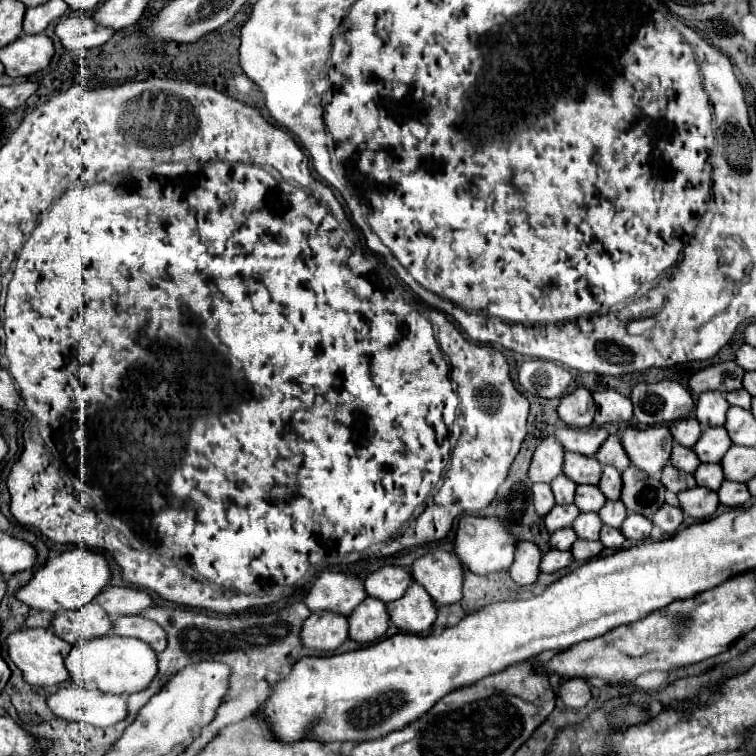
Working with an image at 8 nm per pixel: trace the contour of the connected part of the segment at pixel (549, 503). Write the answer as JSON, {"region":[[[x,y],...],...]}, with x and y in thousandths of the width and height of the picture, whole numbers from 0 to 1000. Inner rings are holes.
{"region":[[[720,638],[704,643],[704,661],[706,661],[706,672],[709,672],[712,683],[722,683],[735,667],[730,659],[728,640],[720,640]]]}

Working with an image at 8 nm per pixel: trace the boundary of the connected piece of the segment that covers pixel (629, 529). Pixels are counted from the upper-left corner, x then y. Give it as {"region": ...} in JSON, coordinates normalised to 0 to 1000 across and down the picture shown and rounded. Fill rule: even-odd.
{"region":[[[831,680],[831,685],[825,688],[823,693],[823,706],[828,712],[836,712],[836,714],[857,714],[860,709],[860,701],[862,701],[862,688],[860,685],[852,685],[847,680]]]}

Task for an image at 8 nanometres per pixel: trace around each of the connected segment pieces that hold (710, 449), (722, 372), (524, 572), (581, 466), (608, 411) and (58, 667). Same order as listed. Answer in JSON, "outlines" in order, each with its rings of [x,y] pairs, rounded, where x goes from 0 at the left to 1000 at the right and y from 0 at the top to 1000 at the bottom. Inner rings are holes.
{"outlines":[[[[939,563],[929,571],[926,582],[918,590],[918,598],[929,611],[952,611],[952,606],[963,598],[966,590],[968,582],[963,579],[958,563]]],[[[963,476],[963,479],[942,481],[942,484],[923,489],[913,500],[913,513],[921,521],[929,521],[934,516],[952,516],[952,519],[979,516],[981,497],[984,497],[984,489],[971,476]]],[[[685,717],[683,741],[675,749],[677,767],[688,775],[706,772],[714,762],[714,743],[717,743],[717,730],[706,717]]],[[[746,601],[746,627],[762,640],[791,640],[796,627],[796,614],[788,606],[778,606],[772,601]]],[[[810,513],[786,519],[786,529],[791,537],[786,561],[796,563],[802,558],[831,558],[836,553],[836,529]]],[[[32,831],[11,841],[11,865],[16,876],[29,886],[32,899],[42,907],[71,907],[90,899],[90,886],[85,870],[95,862],[95,852],[79,847],[69,833],[56,831]]]]}

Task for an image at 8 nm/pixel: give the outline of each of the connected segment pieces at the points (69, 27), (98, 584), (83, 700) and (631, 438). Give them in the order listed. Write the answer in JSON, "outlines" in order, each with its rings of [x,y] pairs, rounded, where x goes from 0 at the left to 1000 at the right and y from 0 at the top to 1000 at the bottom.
{"outlines":[[[[87,21],[77,29],[74,48],[90,66],[119,66],[140,58],[151,48],[151,40],[122,29],[122,24]]],[[[98,725],[66,738],[61,749],[56,749],[45,759],[45,765],[32,778],[24,780],[21,788],[24,794],[48,807],[63,807],[63,810],[106,807],[140,778],[146,765],[148,765],[148,751],[135,733],[111,725]]],[[[79,910],[63,923],[63,934],[79,950],[114,955],[127,963],[151,960],[169,950],[169,923],[164,918],[138,918],[127,910]]],[[[860,563],[852,569],[828,566],[823,590],[839,616],[854,627],[868,627],[886,611],[892,585],[884,563]]]]}

